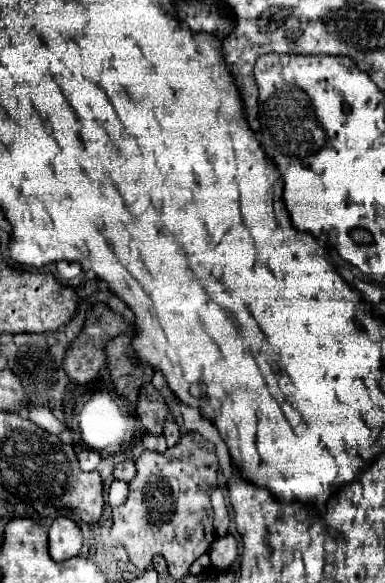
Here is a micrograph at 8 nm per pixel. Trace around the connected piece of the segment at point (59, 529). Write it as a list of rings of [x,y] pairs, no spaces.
[[[57,518],[49,528],[49,554],[55,562],[63,562],[81,552],[83,534],[71,518]]]

